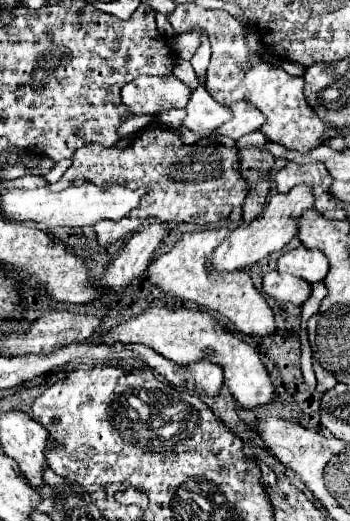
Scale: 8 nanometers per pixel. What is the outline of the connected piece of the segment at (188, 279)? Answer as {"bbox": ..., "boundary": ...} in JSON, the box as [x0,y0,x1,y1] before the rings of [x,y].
{"bbox":[147,226,275,336],"boundary":[[[231,226],[217,230],[203,230],[197,234],[183,234],[183,238],[175,244],[175,248],[171,248],[167,254],[155,258],[149,264],[147,280],[151,280],[165,294],[173,294],[181,300],[189,300],[199,306],[207,306],[213,312],[219,312],[229,322],[233,322],[233,326],[243,334],[255,334],[255,336],[271,334],[275,330],[273,310],[265,302],[265,298],[259,296],[247,272],[237,272],[237,276],[227,274],[225,278],[217,278],[217,282],[209,278],[207,270],[209,258],[213,250],[227,238],[229,230]]]}

